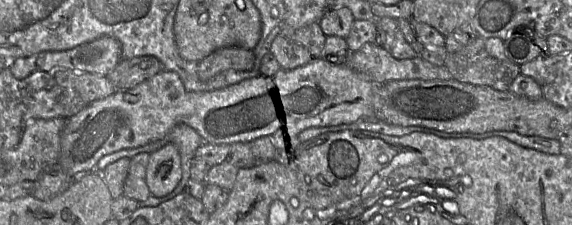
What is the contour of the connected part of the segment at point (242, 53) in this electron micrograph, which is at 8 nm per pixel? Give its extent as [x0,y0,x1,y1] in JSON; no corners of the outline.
[196,46,255,81]

